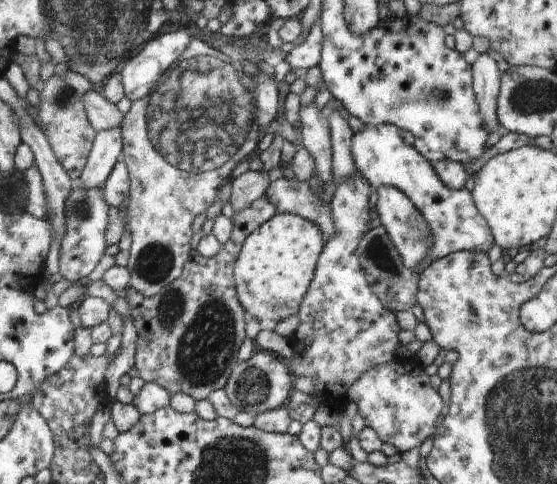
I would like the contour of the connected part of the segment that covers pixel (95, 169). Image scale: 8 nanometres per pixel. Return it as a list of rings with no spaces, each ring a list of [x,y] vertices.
[[[121,127],[95,132],[95,138],[77,186],[102,189],[105,179],[116,165],[123,143]]]

